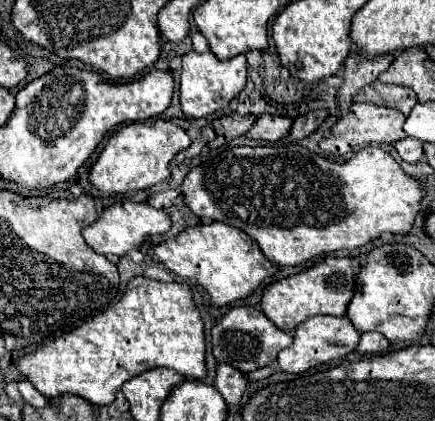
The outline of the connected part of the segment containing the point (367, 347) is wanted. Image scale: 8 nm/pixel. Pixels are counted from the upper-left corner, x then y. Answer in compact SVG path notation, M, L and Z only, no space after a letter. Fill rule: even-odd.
M364 332L356 350L362 356L374 356L374 354L386 352L388 346L390 346L390 342L382 334L378 334L378 332Z

